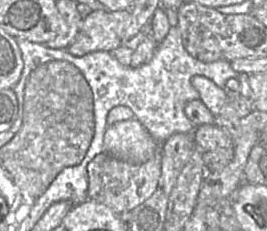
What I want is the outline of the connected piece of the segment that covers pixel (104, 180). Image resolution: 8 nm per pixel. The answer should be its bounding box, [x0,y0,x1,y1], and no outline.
[87,148,161,214]

